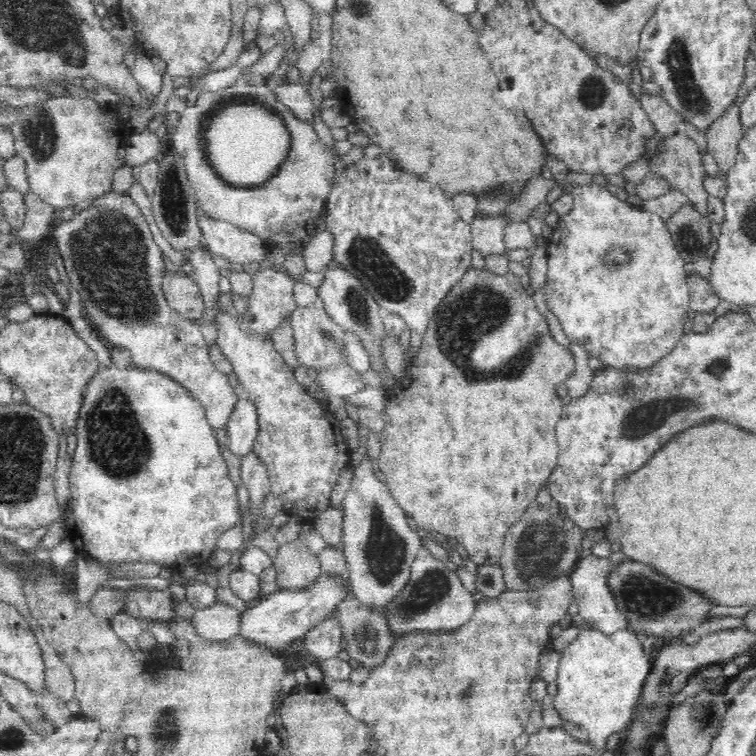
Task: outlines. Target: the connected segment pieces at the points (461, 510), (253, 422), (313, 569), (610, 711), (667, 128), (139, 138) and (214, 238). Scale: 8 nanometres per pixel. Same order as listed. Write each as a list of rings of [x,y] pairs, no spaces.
[[[469,268],[460,284],[456,284],[444,301],[436,308],[428,323],[427,330],[421,339],[418,350],[408,362],[405,377],[386,391],[385,408],[380,411],[384,426],[378,433],[380,454],[376,460],[378,475],[388,485],[398,506],[410,520],[416,522],[422,535],[436,532],[440,536],[452,536],[458,544],[470,554],[470,560],[476,565],[498,565],[504,536],[526,514],[531,504],[536,502],[538,492],[549,481],[559,459],[559,444],[555,435],[556,423],[561,418],[564,404],[556,392],[559,382],[565,381],[575,371],[575,358],[571,349],[558,345],[551,333],[549,325],[542,315],[536,311],[533,296],[519,283],[519,278],[508,273],[504,276],[491,276],[488,272]]]
[[[243,390],[236,396],[236,405],[226,426],[228,447],[241,460],[251,452],[258,432],[256,408]]]
[[[298,540],[279,546],[274,566],[277,586],[282,590],[307,591],[313,589],[323,578],[315,559]]]
[[[586,627],[580,630],[578,636],[575,636],[573,641],[561,650],[560,662],[556,668],[558,688],[556,695],[553,696],[554,708],[561,714],[568,728],[585,728],[589,734],[589,744],[595,750],[603,752],[607,738],[614,733],[621,735],[632,720],[634,706],[642,690],[642,682],[650,672],[650,664],[651,660],[644,655],[635,631],[628,628],[608,636]]]
[[[642,90],[640,107],[646,113],[648,121],[652,123],[656,138],[668,138],[676,133],[684,132],[685,125],[682,117],[673,111],[668,102],[658,94],[650,96]]]
[[[147,128],[139,134],[133,133],[126,148],[126,169],[158,160],[165,151],[166,148],[162,146],[160,138],[152,130]]]
[[[199,213],[199,225],[211,252],[229,263],[247,265],[267,258],[269,248],[260,237],[250,232],[224,221],[210,219],[204,213]]]

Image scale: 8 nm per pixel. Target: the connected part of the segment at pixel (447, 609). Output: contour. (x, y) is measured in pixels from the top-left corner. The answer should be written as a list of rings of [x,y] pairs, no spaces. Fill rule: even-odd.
[[[422,543],[410,566],[408,582],[396,596],[388,598],[388,602],[379,610],[386,619],[392,638],[400,638],[416,631],[436,633],[456,630],[471,619],[479,600],[480,596],[474,596],[462,585],[452,565],[436,560]]]

